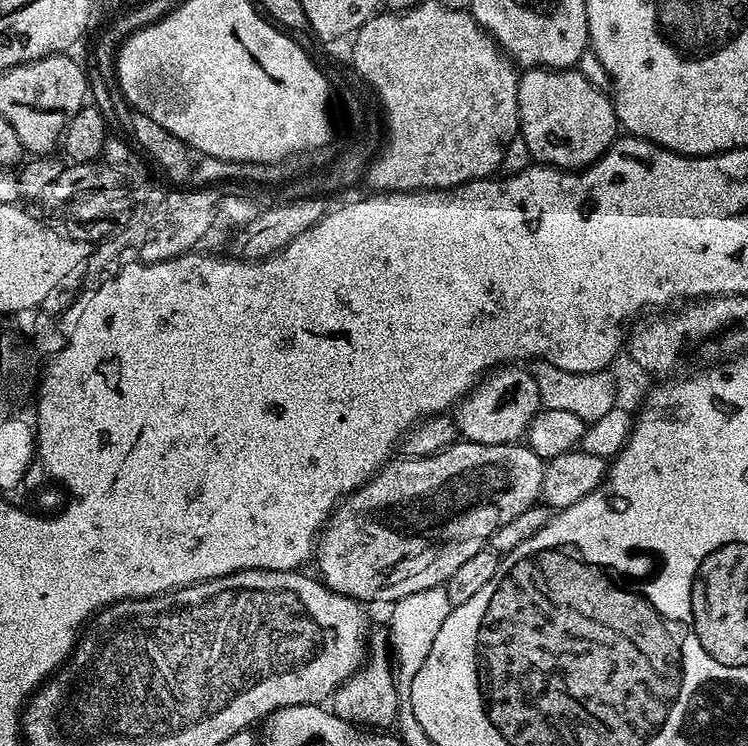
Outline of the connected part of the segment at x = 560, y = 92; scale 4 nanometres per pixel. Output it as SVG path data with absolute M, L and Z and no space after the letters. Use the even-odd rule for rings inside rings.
M530 68L521 71L518 76L518 118L520 119L520 130L518 134L526 140L531 159L537 164L543 164L554 168L563 168L565 170L586 168L588 165L600 159L604 151L607 150L611 144L616 143L618 139L616 107L612 105L611 95L609 95L605 89L590 86L590 82L586 82L586 78L582 78L582 74L577 72L575 68L562 68L559 70L553 70L551 68Z

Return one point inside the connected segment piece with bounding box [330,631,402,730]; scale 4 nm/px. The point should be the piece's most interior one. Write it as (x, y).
(368, 698)

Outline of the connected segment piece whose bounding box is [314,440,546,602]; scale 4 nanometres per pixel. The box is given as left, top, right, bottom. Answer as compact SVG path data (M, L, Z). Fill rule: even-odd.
M464 440L429 456L399 459L385 464L361 488L345 496L333 508L316 541L315 571L323 584L338 594L361 602L376 600L387 588L426 571L451 536L456 540L487 541L498 526L506 526L510 518L541 499L546 464L524 442L479 444Z

